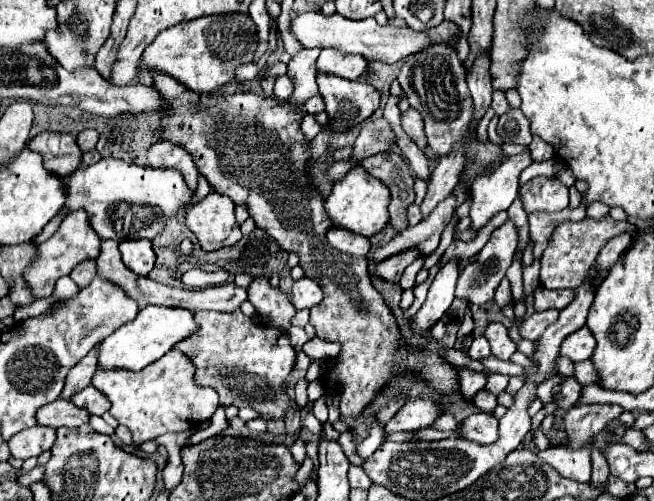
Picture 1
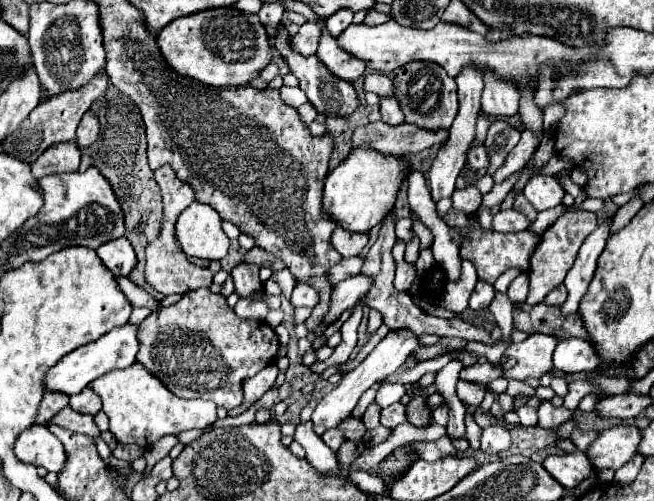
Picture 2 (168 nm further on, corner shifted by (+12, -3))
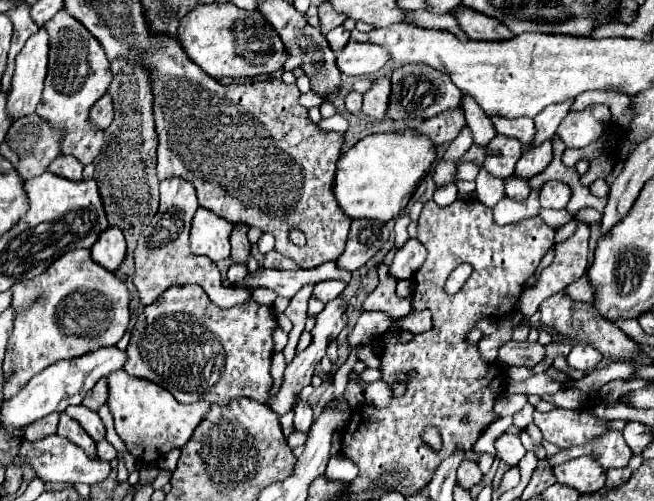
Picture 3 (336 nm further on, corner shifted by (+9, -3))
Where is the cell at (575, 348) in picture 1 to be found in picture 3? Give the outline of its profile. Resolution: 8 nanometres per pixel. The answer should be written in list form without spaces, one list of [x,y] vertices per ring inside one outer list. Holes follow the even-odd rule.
[[[575,344],[571,354],[567,356],[569,366],[573,366],[575,370],[583,370],[583,372],[591,372],[599,362],[601,362],[601,352],[597,348],[593,348],[591,344]]]

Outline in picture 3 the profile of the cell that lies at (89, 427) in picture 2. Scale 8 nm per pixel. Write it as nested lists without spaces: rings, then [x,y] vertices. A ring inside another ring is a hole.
[[[79,404],[79,406],[69,406],[65,412],[67,412],[73,420],[77,420],[77,422],[83,426],[83,430],[85,430],[95,442],[99,442],[99,440],[105,438],[105,426],[103,426],[103,422],[101,422],[101,418],[99,418],[97,412],[85,408],[83,404]]]

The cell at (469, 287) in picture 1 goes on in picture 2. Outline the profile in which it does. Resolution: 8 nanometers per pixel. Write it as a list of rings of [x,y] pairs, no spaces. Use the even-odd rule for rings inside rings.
[[[514,208],[510,210],[500,210],[494,218],[492,218],[492,228],[496,232],[520,232],[526,230],[530,226],[528,218],[520,212],[516,212]]]

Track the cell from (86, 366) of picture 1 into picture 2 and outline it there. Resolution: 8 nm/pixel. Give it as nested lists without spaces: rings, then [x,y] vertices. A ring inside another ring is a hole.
[[[48,390],[48,392],[44,394],[44,398],[42,398],[36,424],[46,424],[46,422],[48,422],[58,410],[62,410],[64,406],[68,406],[68,396],[66,396],[66,394],[60,394],[60,392]]]

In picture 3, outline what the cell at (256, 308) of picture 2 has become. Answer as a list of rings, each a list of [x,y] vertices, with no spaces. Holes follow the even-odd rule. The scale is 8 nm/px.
[[[171,178],[171,180],[161,182],[159,212],[155,214],[155,220],[151,222],[151,226],[141,232],[141,236],[137,240],[137,250],[135,250],[133,284],[139,292],[139,302],[143,306],[149,306],[151,302],[155,302],[155,298],[163,290],[167,290],[167,286],[175,286],[175,284],[201,286],[207,292],[207,296],[211,298],[211,302],[221,308],[231,308],[239,302],[245,302],[251,296],[249,290],[239,290],[239,288],[221,288],[219,290],[221,274],[219,274],[215,262],[211,262],[209,258],[203,258],[203,256],[195,256],[191,252],[189,230],[191,230],[191,220],[193,220],[193,214],[197,212],[197,208],[199,208],[199,202],[197,202],[197,194],[195,194],[195,188],[191,186],[191,182],[187,182],[183,178]]]

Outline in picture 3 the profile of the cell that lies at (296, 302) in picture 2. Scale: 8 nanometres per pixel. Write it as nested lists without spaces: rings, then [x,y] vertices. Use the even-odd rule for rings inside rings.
[[[325,280],[325,282],[315,284],[313,294],[315,294],[319,300],[329,302],[329,300],[337,298],[337,296],[345,290],[345,286],[347,286],[347,282],[341,282],[341,280]]]

